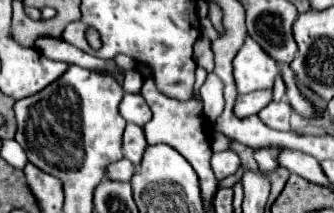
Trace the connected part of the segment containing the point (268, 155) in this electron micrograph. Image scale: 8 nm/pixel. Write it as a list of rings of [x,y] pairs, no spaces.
[[[262,148],[262,150],[256,150],[254,158],[258,160],[258,166],[264,174],[268,174],[270,170],[274,170],[278,164],[276,164],[276,158],[278,158],[278,150],[274,148]]]

